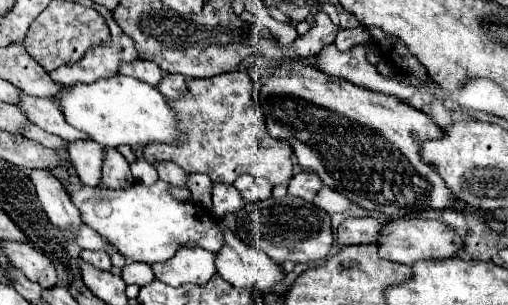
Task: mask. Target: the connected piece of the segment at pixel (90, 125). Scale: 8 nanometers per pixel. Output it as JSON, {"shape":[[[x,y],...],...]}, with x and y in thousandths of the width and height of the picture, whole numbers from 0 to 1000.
{"shape":[[[228,243],[217,256],[197,256],[181,275],[154,269],[146,282],[122,282],[110,315],[114,321],[106,328],[114,334],[130,400],[138,400],[157,433],[169,433],[201,479],[228,485],[236,472],[252,472],[264,485],[272,518],[280,511],[280,492],[291,466],[343,472],[354,446],[346,374],[335,361],[327,321],[303,282],[268,256]]]}

